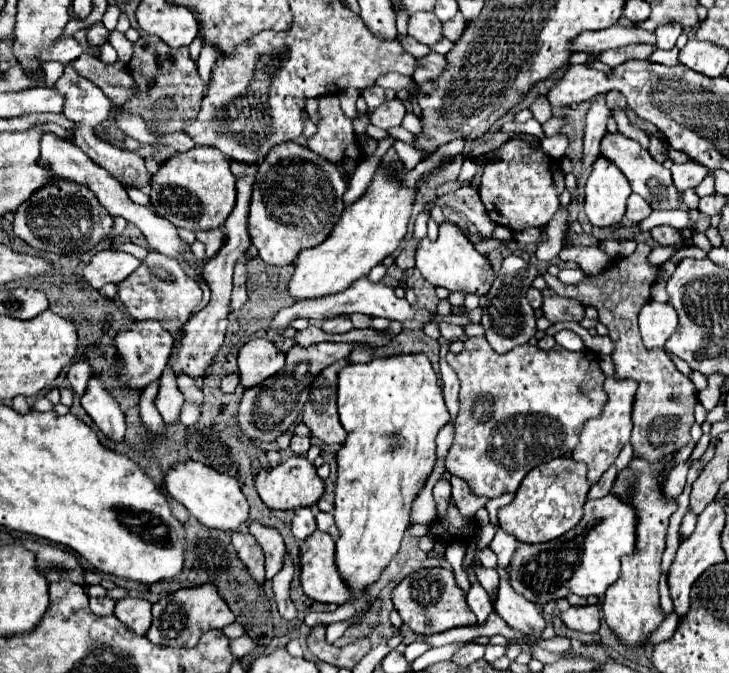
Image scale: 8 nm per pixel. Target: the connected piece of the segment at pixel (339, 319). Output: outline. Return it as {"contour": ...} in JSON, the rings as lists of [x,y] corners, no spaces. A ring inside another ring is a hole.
{"contour":[[[336,316],[332,320],[326,320],[322,324],[322,328],[328,334],[344,334],[344,332],[350,332],[352,330],[352,322],[350,322],[348,316]]]}

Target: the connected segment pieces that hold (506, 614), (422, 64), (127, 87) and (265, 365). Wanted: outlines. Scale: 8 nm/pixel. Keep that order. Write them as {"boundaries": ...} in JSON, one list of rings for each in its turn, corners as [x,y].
{"boundaries":[[[[500,578],[500,592],[494,610],[510,628],[520,630],[532,638],[538,638],[546,626],[536,604],[520,596],[506,578]]],[[[430,52],[426,58],[418,60],[418,68],[414,72],[414,82],[416,84],[424,84],[424,82],[430,82],[434,80],[436,76],[440,76],[440,72],[444,72],[444,68],[448,66],[446,62],[446,56],[440,56],[436,52]]],[[[84,54],[80,56],[80,60],[74,60],[72,66],[76,68],[76,72],[80,72],[80,76],[94,82],[114,106],[122,106],[132,96],[134,82],[120,60],[114,64],[104,64],[100,58]]],[[[256,338],[246,342],[238,352],[238,366],[240,366],[240,382],[244,388],[256,386],[268,376],[276,374],[284,366],[286,354],[266,338]]]]}

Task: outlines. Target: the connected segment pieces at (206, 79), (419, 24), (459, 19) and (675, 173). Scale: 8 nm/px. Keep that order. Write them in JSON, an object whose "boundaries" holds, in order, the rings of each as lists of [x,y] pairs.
{"boundaries":[[[[204,42],[204,48],[202,48],[200,58],[198,58],[198,62],[196,62],[196,64],[198,64],[198,74],[200,74],[200,78],[202,78],[202,82],[204,82],[204,86],[206,86],[206,88],[208,88],[208,84],[210,84],[212,68],[214,68],[216,58],[218,58],[216,54],[218,54],[218,52],[216,52],[216,48]]],[[[418,12],[408,20],[408,34],[426,46],[442,40],[442,22],[432,12]]],[[[458,12],[458,16],[454,16],[452,22],[448,20],[448,22],[444,24],[444,38],[456,42],[456,40],[464,34],[464,28],[466,28],[466,20],[464,20],[464,16],[460,16],[460,12]]],[[[694,160],[672,166],[672,178],[680,192],[688,188],[696,188],[704,180],[706,174],[708,174],[708,168],[704,168],[702,164],[696,164]]]]}

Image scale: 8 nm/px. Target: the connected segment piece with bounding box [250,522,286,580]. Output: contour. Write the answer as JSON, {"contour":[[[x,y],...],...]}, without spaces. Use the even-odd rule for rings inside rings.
{"contour":[[[260,522],[250,524],[250,534],[258,540],[258,544],[266,554],[266,578],[272,580],[282,568],[282,556],[286,552],[284,540],[278,530],[268,528],[266,524],[260,524]]]}

